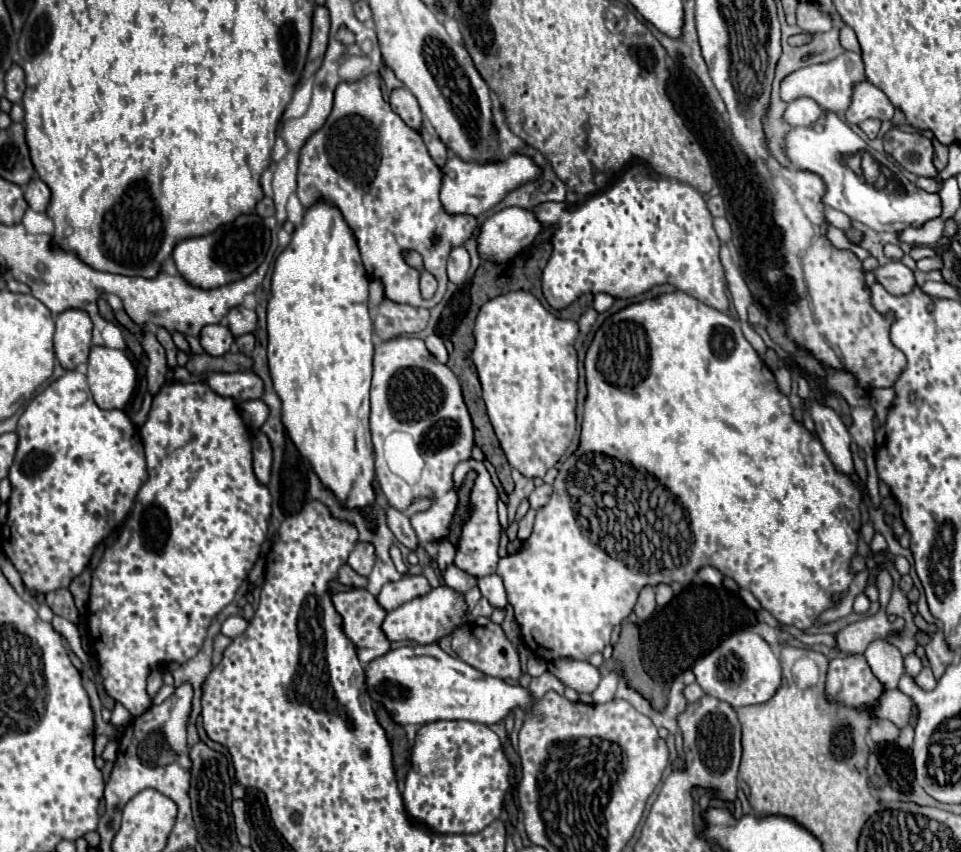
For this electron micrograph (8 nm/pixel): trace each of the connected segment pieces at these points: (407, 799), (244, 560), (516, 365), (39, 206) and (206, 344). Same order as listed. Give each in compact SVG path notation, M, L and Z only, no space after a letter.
M436 721L422 725L416 733L412 765L404 785L404 807L416 825L424 825L438 835L470 835L488 827L500 817L504 795L510 789L510 765L502 751L498 735L482 723L474 721Z
M204 381L164 385L156 393L156 397L152 399L148 419L140 427L140 437L142 437L144 451L146 451L148 481L138 491L138 499L132 507L128 519L124 521L118 539L114 541L114 545L110 549L106 549L102 561L94 569L90 601L88 601L88 631L90 631L90 641L98 653L98 659L100 659L102 683L104 683L108 695L112 699L120 701L134 717L142 715L152 705L148 693L146 693L146 679L148 679L148 673L152 671L152 667L156 667L162 661L184 663L198 653L212 619L234 599L238 587L242 585L242 581L246 581L250 569L254 567L254 563L258 559L260 545L266 539L268 519L272 513L272 495L270 495L268 487L256 479L254 469L252 469L252 443L250 443L248 429L240 417L238 407L236 407L236 401L230 397L222 397L222 395L214 393Z
M514 291L482 305L476 317L474 333L476 347L472 361L478 369L490 423L508 457L508 463L514 471L528 479L544 477L544 473L560 461L576 431L578 357L574 351L574 339L578 335L578 325L576 321L554 317L532 293Z
M32 177L24 187L24 199L34 211L46 211L50 201L50 189L44 181L40 181L38 177Z
M216 323L216 325L206 325L200 333L200 343L202 347L206 349L206 353L218 357L218 355L224 355L232 343L234 343L234 335L230 333L228 327Z

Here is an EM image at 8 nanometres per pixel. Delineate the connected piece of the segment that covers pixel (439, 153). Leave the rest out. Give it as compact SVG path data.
M422 127L422 137L424 137L424 143L426 143L426 147L428 147L430 157L434 159L434 163L436 163L438 167L442 167L444 161L448 159L448 149L446 149L446 145L444 145L438 137L434 137L434 135L428 131L428 127Z

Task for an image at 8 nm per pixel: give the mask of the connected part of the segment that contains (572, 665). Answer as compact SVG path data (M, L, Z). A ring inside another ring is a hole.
M560 657L548 663L548 671L556 675L566 687L578 693L592 693L600 683L600 671L588 661L578 661L570 657Z

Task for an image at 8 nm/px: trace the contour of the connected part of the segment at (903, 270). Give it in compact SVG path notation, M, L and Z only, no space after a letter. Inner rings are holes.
M890 261L878 267L874 273L876 279L884 285L884 289L892 295L908 295L916 287L914 273L900 261Z

